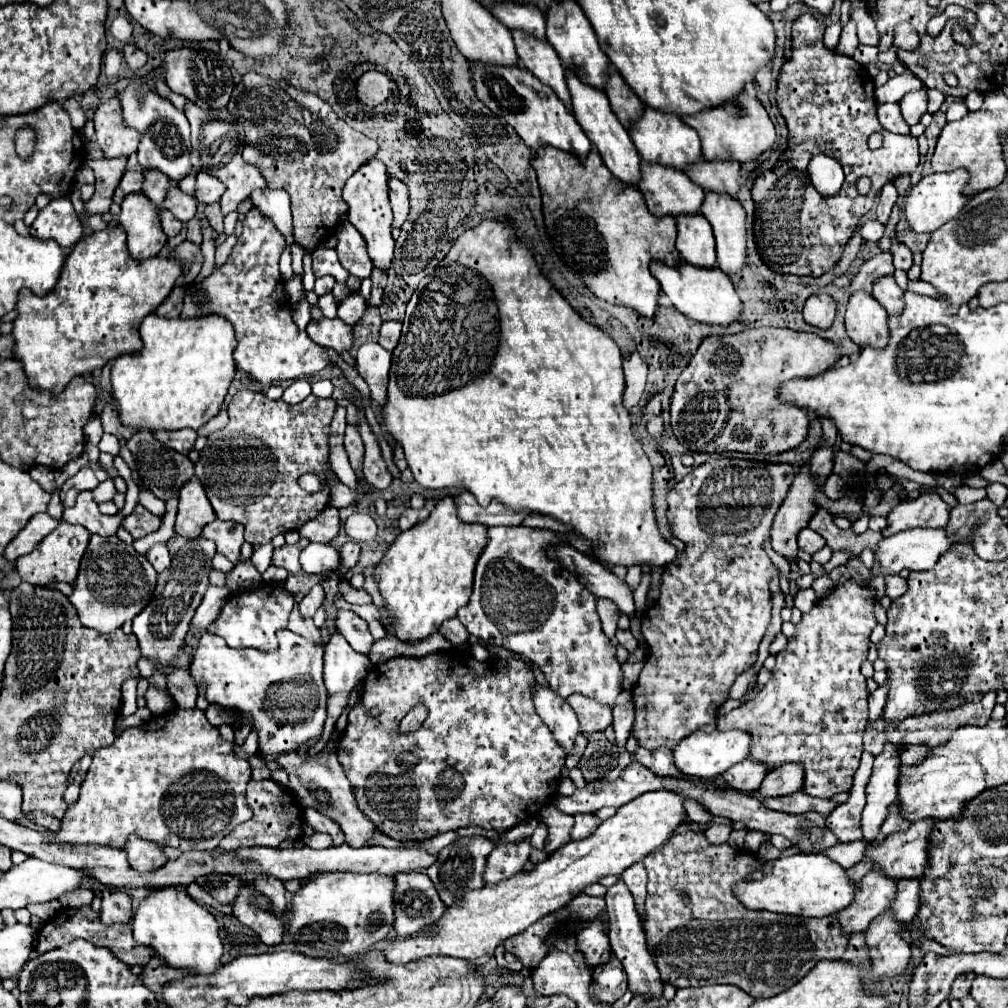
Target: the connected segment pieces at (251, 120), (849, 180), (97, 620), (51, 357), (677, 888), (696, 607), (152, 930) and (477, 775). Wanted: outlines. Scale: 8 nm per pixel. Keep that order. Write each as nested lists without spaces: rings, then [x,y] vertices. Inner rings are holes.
[[[246,73],[240,85],[234,89],[232,99],[226,107],[246,129],[246,147],[242,151],[244,159],[254,163],[266,185],[270,189],[284,189],[292,201],[294,217],[294,237],[304,249],[316,249],[318,243],[330,237],[340,225],[340,215],[346,213],[346,201],[342,199],[342,189],[348,177],[368,159],[378,153],[378,143],[366,135],[348,127],[318,95],[292,87],[286,81],[274,81],[258,73]]]
[[[802,15],[792,25],[792,57],[782,65],[780,77],[778,77],[778,89],[776,89],[776,107],[784,121],[788,123],[788,147],[780,155],[774,169],[764,171],[752,185],[752,199],[754,199],[754,241],[758,247],[758,253],[762,261],[776,273],[782,275],[810,275],[820,277],[824,275],[838,259],[842,257],[842,249],[852,237],[854,229],[858,227],[858,221],[862,215],[866,215],[878,191],[894,181],[902,173],[912,173],[918,167],[918,143],[912,135],[896,135],[886,131],[878,117],[876,117],[876,101],[874,101],[874,81],[870,73],[856,63],[852,57],[838,55],[834,51],[828,51],[822,45],[822,33],[824,29],[812,15]],[[882,131],[884,141],[880,149],[868,147],[868,137],[872,133]],[[818,153],[834,155],[834,159],[840,161],[846,179],[842,189],[838,191],[836,199],[822,197],[810,183],[806,175],[806,167],[810,159]],[[860,177],[870,177],[872,187],[868,195],[860,195],[856,191],[856,181]]]
[[[92,535],[90,545],[82,557],[78,577],[74,581],[74,591],[68,599],[78,611],[82,625],[100,633],[112,633],[146,607],[150,595],[154,593],[156,577],[156,569],[144,555],[136,553],[132,545],[124,545],[116,535],[110,539]]]
[[[108,227],[82,237],[70,249],[60,279],[48,295],[38,297],[30,289],[22,289],[18,295],[18,319],[14,321],[12,335],[16,339],[16,359],[24,363],[30,387],[38,391],[62,393],[72,377],[92,373],[122,353],[134,353],[142,349],[142,339],[138,335],[142,319],[156,311],[180,275],[182,267],[172,257],[154,255],[144,261],[134,261],[132,255],[128,255],[126,231],[122,227]]]
[[[678,825],[674,835],[656,851],[646,855],[642,861],[648,871],[648,897],[646,897],[646,941],[648,951],[662,975],[662,981],[670,983],[672,987],[700,987],[700,985],[714,985],[714,983],[728,983],[738,985],[748,995],[762,999],[774,997],[802,977],[806,977],[812,967],[822,959],[840,959],[848,945],[848,935],[842,935],[842,927],[832,917],[822,919],[804,919],[804,917],[790,917],[778,915],[768,911],[750,911],[736,903],[732,889],[738,881],[742,881],[750,871],[762,867],[762,863],[748,851],[732,849],[728,843],[724,845],[710,845],[702,831],[692,831],[690,825]],[[680,891],[690,893],[690,901],[684,903],[680,899]]]
[[[722,457],[710,459],[696,467],[668,493],[666,517],[670,531],[686,547],[682,557],[676,557],[676,565],[670,563],[666,567],[666,575],[662,575],[660,585],[660,599],[648,609],[648,621],[642,621],[640,627],[650,647],[640,679],[632,689],[636,709],[632,737],[640,747],[672,749],[694,731],[714,731],[718,717],[716,713],[726,703],[732,683],[742,671],[754,665],[758,645],[770,625],[772,595],[768,581],[778,575],[778,569],[766,555],[762,543],[770,533],[774,515],[792,481],[794,467],[790,465],[768,465]]]
[[[184,887],[152,889],[134,911],[132,929],[136,943],[152,947],[170,967],[190,969],[196,975],[210,975],[210,971],[216,971],[220,965],[222,941],[218,937],[218,921],[206,907],[198,905]]]
[[[438,651],[438,653],[430,653],[426,657],[420,657],[420,659],[394,657],[394,659],[388,659],[384,663],[370,665],[370,671],[368,671],[368,675],[364,679],[360,703],[350,709],[348,725],[346,725],[344,735],[340,739],[340,747],[344,751],[342,749],[338,751],[338,761],[344,767],[344,773],[346,773],[350,785],[354,789],[354,797],[356,797],[356,803],[358,803],[360,811],[372,821],[372,825],[380,833],[384,833],[384,835],[388,835],[388,837],[392,837],[396,841],[424,841],[424,839],[430,839],[430,837],[434,837],[438,833],[458,831],[462,827],[482,827],[484,831],[506,831],[506,829],[516,827],[518,823],[522,823],[530,815],[538,813],[552,799],[556,799],[558,775],[560,775],[560,769],[564,765],[566,753],[554,741],[550,729],[546,727],[546,723],[534,711],[532,683],[534,683],[534,675],[532,675],[530,667],[524,661],[514,659],[514,657],[510,657],[508,661],[488,659],[484,663],[480,663],[480,661],[472,659],[472,657],[460,659],[460,661],[446,661],[442,651]],[[418,703],[424,703],[428,707],[428,719],[422,723],[422,727],[418,731],[400,733],[398,731],[400,721]]]

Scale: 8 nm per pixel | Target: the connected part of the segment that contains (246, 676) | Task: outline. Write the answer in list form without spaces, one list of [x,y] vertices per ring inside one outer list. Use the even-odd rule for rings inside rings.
[[[288,629],[278,631],[278,641],[280,647],[276,651],[232,649],[226,647],[222,637],[204,633],[190,663],[196,683],[208,683],[206,699],[210,703],[232,707],[242,715],[254,717],[260,755],[266,761],[282,751],[298,749],[306,745],[308,739],[318,737],[326,719],[328,691],[322,679],[324,649]]]

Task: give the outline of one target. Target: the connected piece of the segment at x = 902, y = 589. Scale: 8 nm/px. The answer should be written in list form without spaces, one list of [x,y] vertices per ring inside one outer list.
[[[890,577],[888,581],[886,581],[888,585],[886,585],[886,595],[890,597],[890,599],[898,599],[898,597],[902,597],[904,593],[906,593],[906,589],[908,589],[908,585],[906,585],[906,581],[902,579],[902,577]]]

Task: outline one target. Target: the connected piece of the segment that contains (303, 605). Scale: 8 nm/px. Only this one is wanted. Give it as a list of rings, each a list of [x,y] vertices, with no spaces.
[[[316,585],[316,587],[312,587],[312,591],[298,603],[298,607],[300,607],[300,613],[302,613],[302,617],[314,617],[314,613],[324,605],[324,589],[322,589],[322,585]]]

